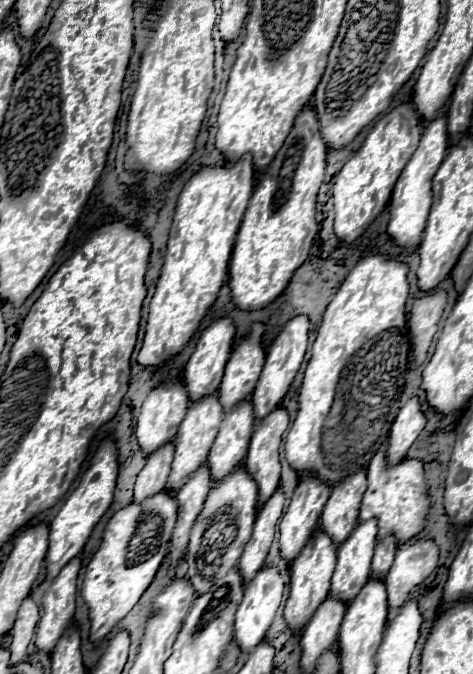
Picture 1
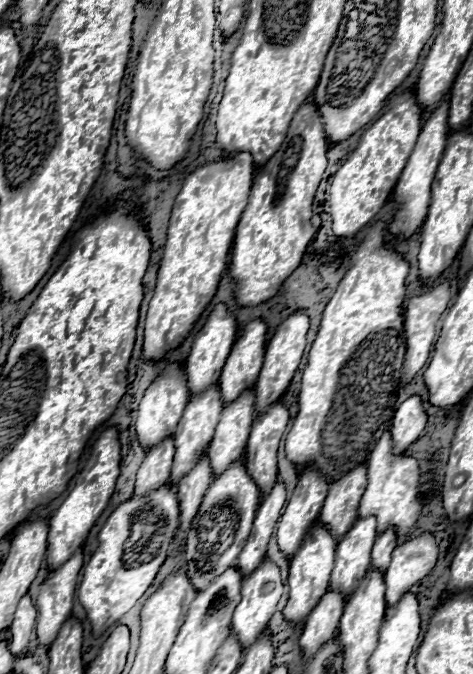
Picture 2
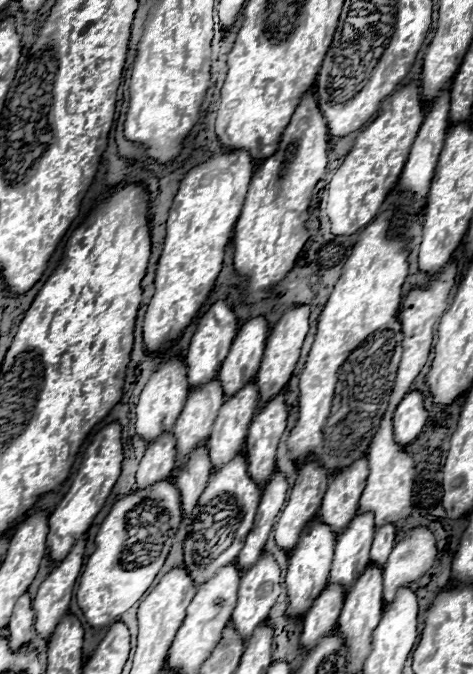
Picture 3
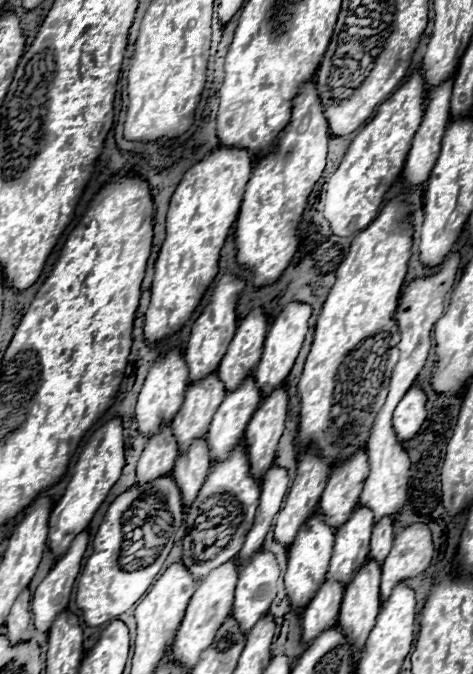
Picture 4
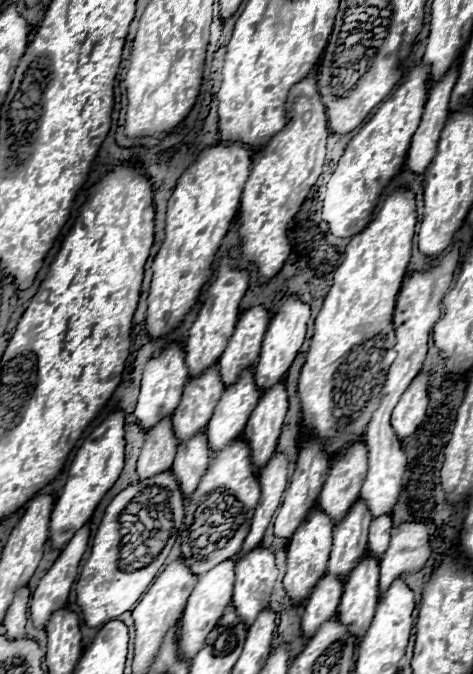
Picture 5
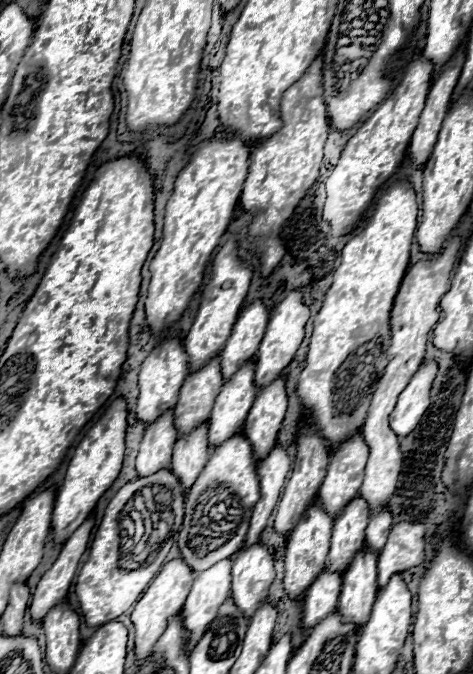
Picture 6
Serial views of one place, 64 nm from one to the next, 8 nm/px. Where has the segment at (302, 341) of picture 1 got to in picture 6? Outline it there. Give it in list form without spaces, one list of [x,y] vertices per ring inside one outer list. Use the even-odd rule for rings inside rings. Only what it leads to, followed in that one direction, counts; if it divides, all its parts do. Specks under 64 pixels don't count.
[[[292,290],[272,312],[266,326],[266,334],[262,338],[258,358],[256,358],[256,386],[268,386],[274,378],[282,374],[282,370],[292,362],[302,338],[304,338],[304,326],[310,318],[308,306],[302,302],[302,292]]]

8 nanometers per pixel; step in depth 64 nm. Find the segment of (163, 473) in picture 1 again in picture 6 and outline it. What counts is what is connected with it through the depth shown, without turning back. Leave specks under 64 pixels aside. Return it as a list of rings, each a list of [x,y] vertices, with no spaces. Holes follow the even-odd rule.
[[[166,410],[144,430],[144,438],[136,456],[138,474],[154,474],[154,470],[168,468],[176,440],[178,432],[174,428],[174,412]]]

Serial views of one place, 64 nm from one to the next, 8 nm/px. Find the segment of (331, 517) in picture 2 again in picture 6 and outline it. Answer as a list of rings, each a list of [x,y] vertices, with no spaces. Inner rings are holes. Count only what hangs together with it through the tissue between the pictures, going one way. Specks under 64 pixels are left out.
[[[360,434],[350,436],[334,450],[328,474],[318,490],[320,504],[330,516],[336,516],[338,510],[346,506],[346,502],[358,496],[366,458],[368,458],[368,446]]]

